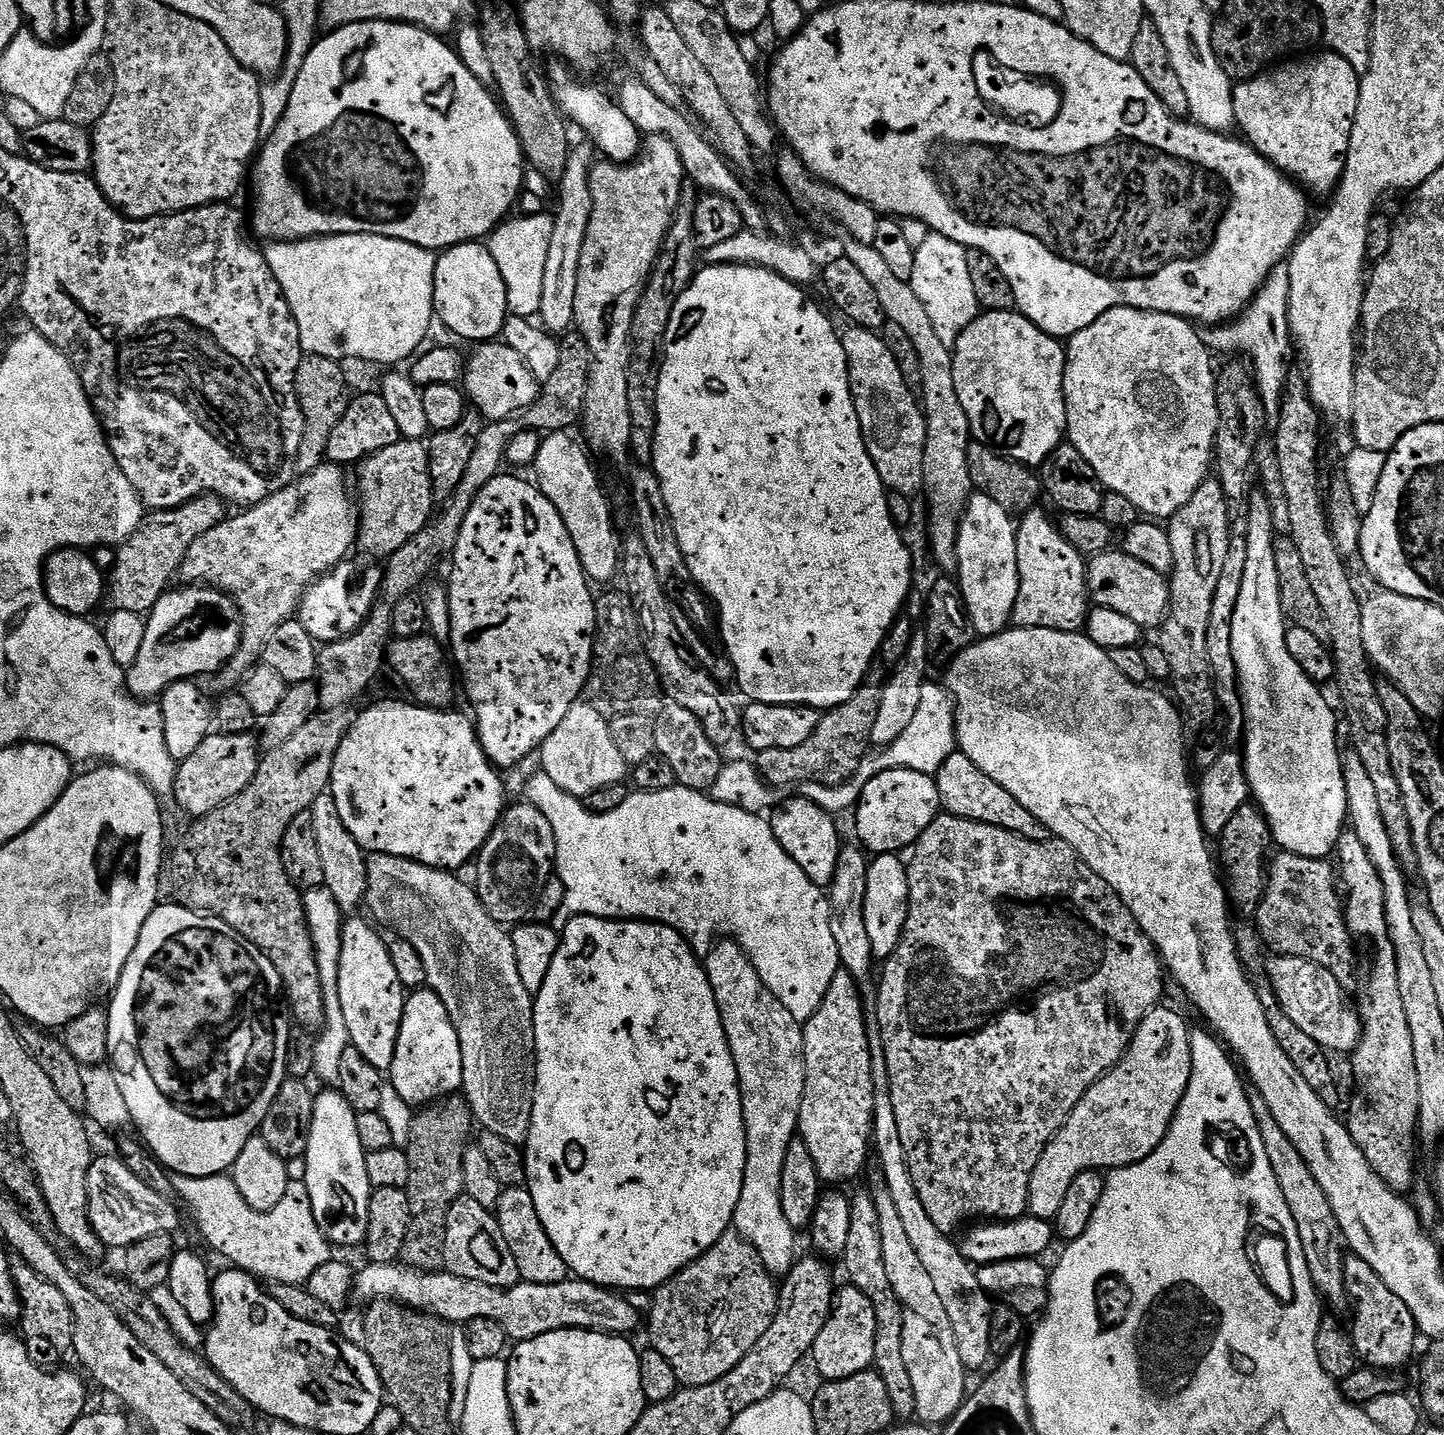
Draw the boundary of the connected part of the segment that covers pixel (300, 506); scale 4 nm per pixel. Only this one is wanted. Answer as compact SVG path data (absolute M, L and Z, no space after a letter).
M325 462L305 476L296 476L291 484L268 496L260 504L245 507L241 516L229 515L214 530L206 530L186 550L178 571L179 579L188 586L217 588L232 598L240 622L239 644L228 663L220 669L218 679L224 686L236 686L261 659L266 634L282 622L297 615L304 591L319 577L329 573L337 564L345 563L348 551L358 540L358 508L350 491L350 480L344 477L341 465Z

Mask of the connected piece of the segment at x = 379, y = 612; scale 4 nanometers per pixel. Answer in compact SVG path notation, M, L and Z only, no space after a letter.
M564 334L559 337L560 349L558 350L558 366L554 369L554 375L550 379L543 381L540 389L540 395L529 408L524 408L515 416L507 416L504 420L494 420L485 423L482 434L478 434L476 445L474 446L474 455L470 457L470 462L466 465L466 474L462 474L462 482L458 482L458 490L439 509L438 514L433 515L431 521L406 546L402 546L392 556L387 557L385 568L382 568L380 585L376 591L376 602L368 612L368 616L361 621L357 628L346 638L335 640L332 644L323 645L319 649L316 658L316 675L319 689L319 707L325 708L346 708L362 695L364 691L372 684L372 679L376 676L380 664L382 668L382 651L389 643L392 636L392 627L390 626L390 614L392 607L397 604L403 596L413 595L429 579L428 575L432 572L432 567L440 559L447 557L456 548L458 534L462 530L462 522L470 510L470 506L476 500L477 494L492 481L501 471L500 464L505 463L507 446L511 439L517 437L522 431L536 431L541 434L550 432L568 432L572 427L581 423L584 414L584 403L586 402L586 386L590 382L590 366L592 365L592 355L590 354L586 342L578 334Z

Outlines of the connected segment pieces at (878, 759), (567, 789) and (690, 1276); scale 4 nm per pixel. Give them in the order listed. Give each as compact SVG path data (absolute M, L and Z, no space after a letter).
M926 682L922 686L922 699L918 702L918 710L914 713L914 719L910 726L906 726L905 732L898 734L893 744L887 745L875 756L865 756L863 762L854 770L854 774L844 784L838 786L822 786L821 784L809 784L806 795L809 800L833 814L839 812L851 813L860 800L863 788L872 778L888 768L909 768L912 771L920 771L935 774L950 758L956 747L956 710L952 707L952 697L948 695L948 689L943 683L932 684Z
M577 702L570 714L562 718L558 730L546 738L538 750L539 767L566 794L583 798L602 790L602 786L614 786L625 783L630 772L630 765L614 747L614 738L610 738L609 717L598 714L594 706Z
M729 1230L725 1236L718 1238L710 1250L706 1250L690 1266L686 1266L674 1278L670 1278L651 1293L652 1309L646 1312L646 1328L650 1347L658 1350L666 1362L670 1362L674 1370L674 1378L685 1388L710 1386L710 1382L718 1382L718 1378L726 1378L750 1350L754 1350L754 1342L770 1330L770 1322L776 1313L778 1284L762 1266L762 1258L737 1234Z

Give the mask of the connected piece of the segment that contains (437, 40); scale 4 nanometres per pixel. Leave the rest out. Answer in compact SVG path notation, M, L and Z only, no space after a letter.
M371 20L344 24L324 35L317 39L310 54L306 54L306 62L302 62L302 70L290 94L286 114L282 114L278 126L263 141L255 157L256 213L252 218L250 216L254 232L256 227L257 234L265 236L265 241L268 242L295 242L342 234L374 234L433 250L453 248L455 244L480 242L491 236L501 221L513 211L525 187L526 161L518 142L518 134L512 129L512 121L499 99L490 91L489 85L478 82L478 78L474 78L474 74L466 70L455 47L449 41L448 44L444 41L447 39L413 24L402 24L399 20Z

